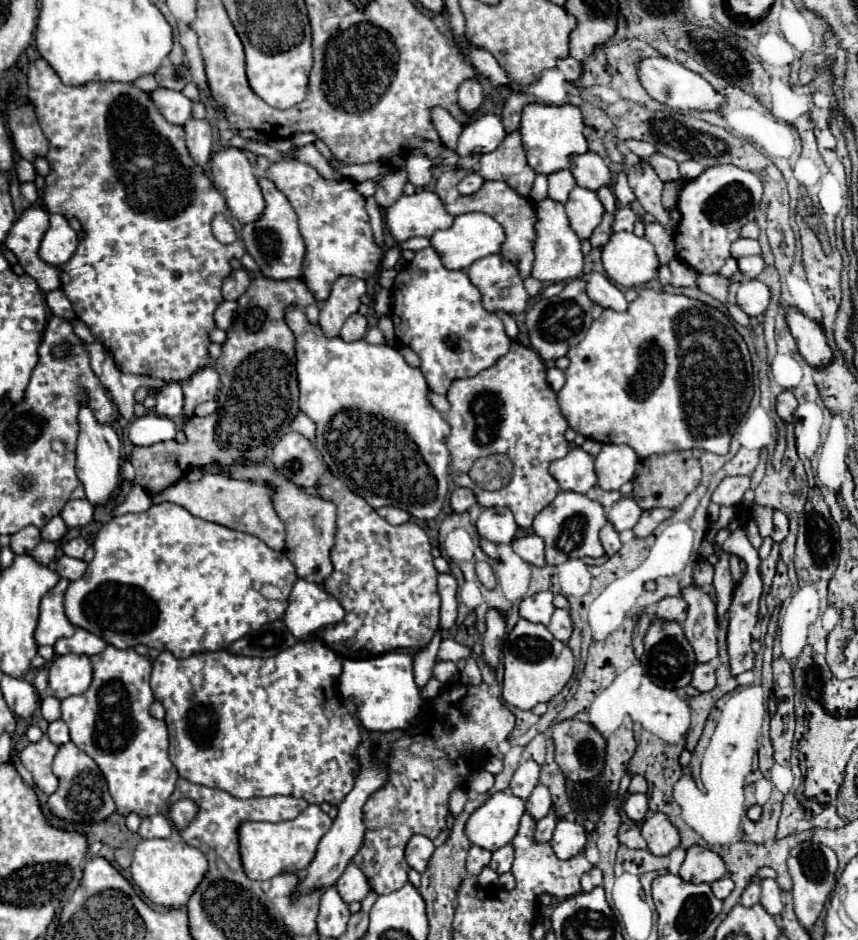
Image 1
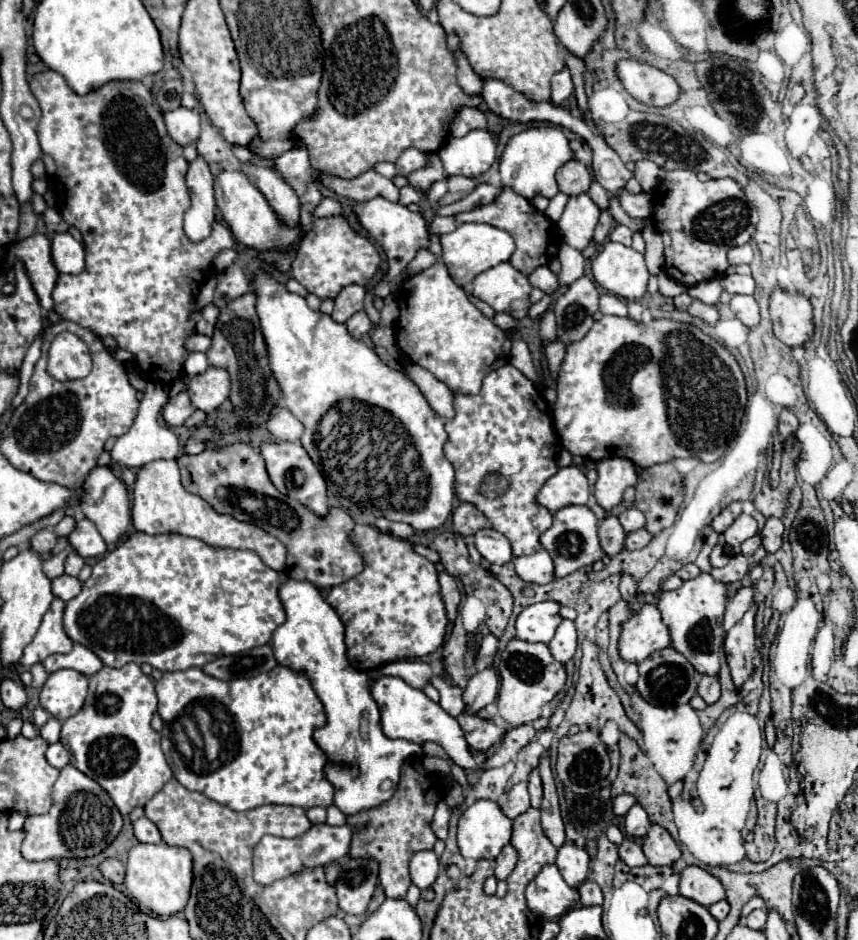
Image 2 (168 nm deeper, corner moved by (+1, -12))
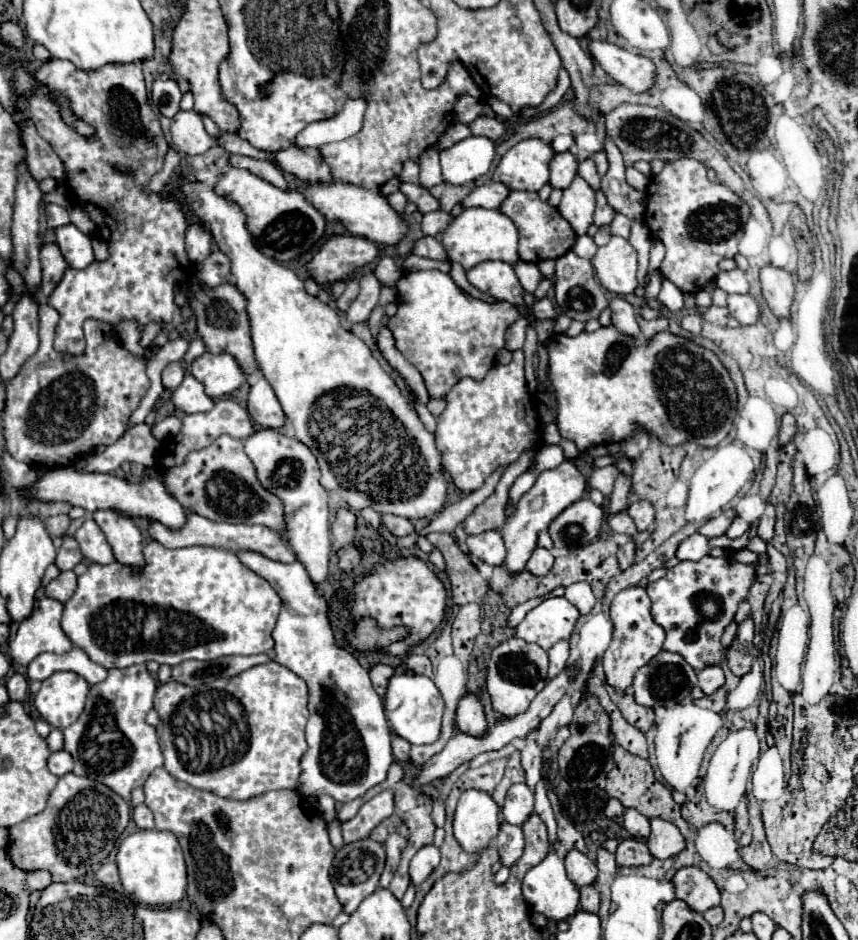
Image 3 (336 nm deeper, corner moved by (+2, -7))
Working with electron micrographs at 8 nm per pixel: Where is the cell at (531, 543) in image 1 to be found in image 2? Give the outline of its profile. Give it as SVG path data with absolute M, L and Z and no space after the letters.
M540 549L532 555L518 557L514 561L514 565L516 565L516 573L528 583L544 585L554 579L554 565L552 565L552 559L546 549Z

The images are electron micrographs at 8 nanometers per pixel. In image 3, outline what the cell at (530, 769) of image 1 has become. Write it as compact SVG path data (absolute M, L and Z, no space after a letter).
M513 784L507 790L507 798L505 798L505 806L503 806L505 820L509 824L523 826L533 814L535 814L533 792L529 790L527 784Z

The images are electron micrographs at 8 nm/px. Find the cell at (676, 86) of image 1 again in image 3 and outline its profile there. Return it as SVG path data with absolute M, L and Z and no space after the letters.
M589 40L589 54L615 82L627 86L629 90L643 92L655 82L655 66L649 58L631 54L605 40Z

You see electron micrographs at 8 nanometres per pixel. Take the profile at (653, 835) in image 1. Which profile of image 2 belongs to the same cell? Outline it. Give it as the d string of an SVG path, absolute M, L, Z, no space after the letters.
M652 825L650 827L648 835L644 837L642 847L644 847L644 855L646 855L648 863L656 865L656 867L672 865L674 861L680 859L680 847L678 847L678 843L660 825Z

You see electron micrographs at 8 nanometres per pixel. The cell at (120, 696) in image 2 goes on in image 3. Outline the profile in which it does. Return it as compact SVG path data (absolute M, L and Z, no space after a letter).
M145 664L109 670L107 680L89 688L83 714L65 730L65 750L75 760L73 772L77 776L101 782L125 800L131 800L131 790L143 786L147 774L163 764L155 728L145 722L147 712L153 708L155 690L157 680Z

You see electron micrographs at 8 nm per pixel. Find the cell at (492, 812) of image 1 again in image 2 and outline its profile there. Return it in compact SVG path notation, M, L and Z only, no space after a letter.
M476 801L458 821L458 849L464 857L496 859L512 837L512 819L494 801Z

